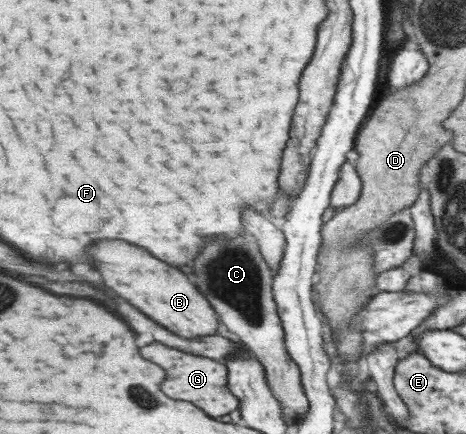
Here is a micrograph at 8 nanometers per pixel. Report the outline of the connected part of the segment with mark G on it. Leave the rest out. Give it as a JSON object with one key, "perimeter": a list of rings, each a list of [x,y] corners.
{"perimeter":[[[160,342],[144,346],[140,352],[144,354],[144,358],[156,362],[158,366],[162,366],[166,370],[166,380],[162,382],[162,390],[170,398],[193,402],[212,418],[226,416],[226,414],[240,408],[240,398],[236,398],[236,395],[232,394],[232,390],[228,387],[229,368],[226,363],[192,356],[192,354],[180,352],[176,348],[160,344]]]}

